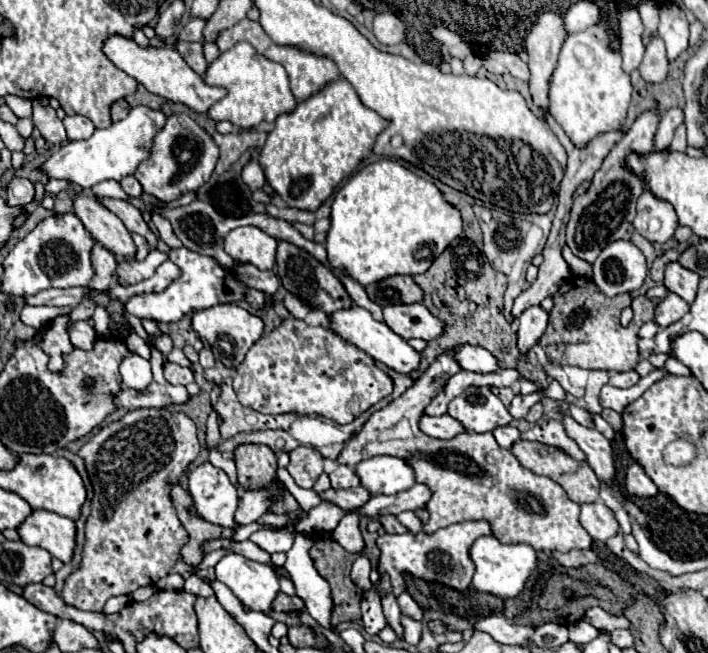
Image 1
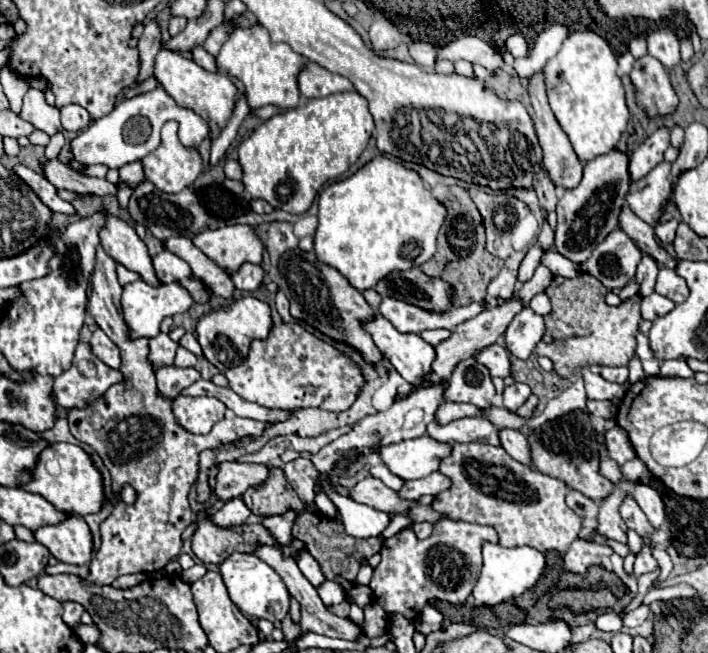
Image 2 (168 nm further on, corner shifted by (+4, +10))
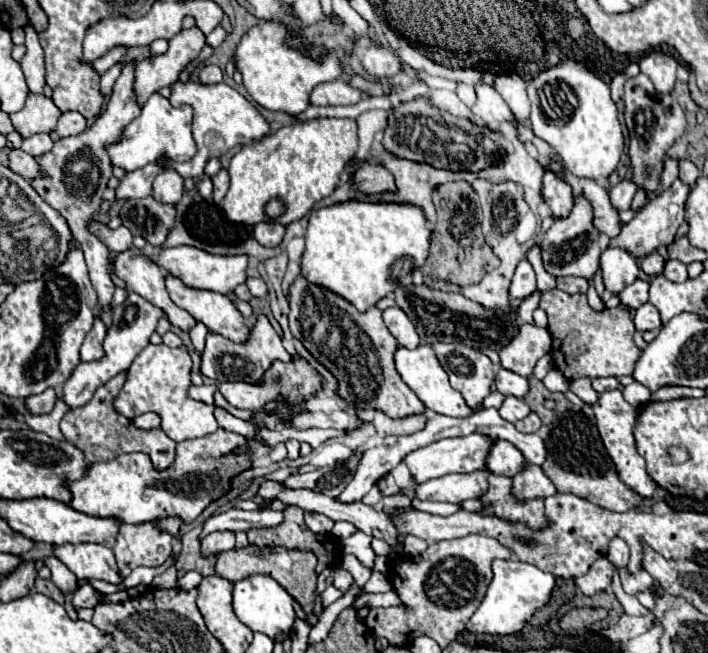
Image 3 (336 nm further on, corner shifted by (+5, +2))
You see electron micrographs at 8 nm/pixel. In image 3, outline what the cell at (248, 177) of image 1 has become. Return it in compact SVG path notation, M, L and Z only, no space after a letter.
M221 170L211 180L213 180L213 202L221 204L225 194L227 194L227 190L229 190L229 174L227 174L227 170Z

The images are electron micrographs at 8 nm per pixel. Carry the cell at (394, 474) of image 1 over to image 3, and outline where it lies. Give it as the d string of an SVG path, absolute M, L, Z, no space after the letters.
M469 434L469 436L461 436L461 438L445 438L445 440L433 442L429 446L425 446L425 448L419 448L419 450L411 452L403 462L409 466L415 480L419 484L423 484L427 480L441 478L445 474L475 472L475 470L483 468L485 460L487 460L487 454L489 454L493 444L495 444L495 438L485 436L485 434Z

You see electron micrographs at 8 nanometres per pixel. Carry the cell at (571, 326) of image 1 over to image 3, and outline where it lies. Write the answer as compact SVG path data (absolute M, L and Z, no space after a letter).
M557 288L541 292L539 308L543 308L547 318L549 318L549 332L553 336L551 354L553 354L555 366L565 374L567 380L577 380L577 378L583 378L583 376L587 376L587 378L601 378L601 376L621 378L621 376L631 376L633 374L633 368L635 368L635 362L641 356L641 350L633 342L635 326L633 326L631 308L621 304L617 308L605 308L603 312L595 312L587 304L585 294L565 294Z

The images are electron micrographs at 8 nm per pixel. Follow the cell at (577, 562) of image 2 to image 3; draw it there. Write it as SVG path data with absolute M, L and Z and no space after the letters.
M599 558L593 562L587 574L575 578L575 584L585 596L595 596L597 592L611 588L611 576L613 576L611 562L607 558Z

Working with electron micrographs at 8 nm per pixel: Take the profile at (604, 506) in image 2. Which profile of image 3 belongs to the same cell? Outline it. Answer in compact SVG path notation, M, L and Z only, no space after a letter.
M613 538L613 540L609 542L607 558L609 558L609 562L611 562L617 570L619 570L619 568L625 568L627 562L629 562L629 546L625 544L625 540Z

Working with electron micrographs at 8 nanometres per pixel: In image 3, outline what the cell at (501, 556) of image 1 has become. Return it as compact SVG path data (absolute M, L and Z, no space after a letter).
M495 560L493 580L485 594L485 600L467 622L467 630L475 634L497 634L497 636L517 634L531 620L535 610L543 608L551 600L553 588L555 578L533 564L521 560Z

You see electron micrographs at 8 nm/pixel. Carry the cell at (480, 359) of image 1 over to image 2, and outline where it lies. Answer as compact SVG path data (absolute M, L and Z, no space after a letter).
M500 344L486 346L486 348L480 350L480 354L476 354L474 358L476 358L476 362L480 362L482 366L486 366L492 376L500 376L500 378L510 376L510 360L508 360L508 352L506 352L504 346L500 346Z

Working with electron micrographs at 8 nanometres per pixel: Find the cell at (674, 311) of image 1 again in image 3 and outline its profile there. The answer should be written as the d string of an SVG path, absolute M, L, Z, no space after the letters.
M647 302L635 310L635 328L639 332L661 328L661 318L659 318L659 312L655 310L655 306L651 306Z

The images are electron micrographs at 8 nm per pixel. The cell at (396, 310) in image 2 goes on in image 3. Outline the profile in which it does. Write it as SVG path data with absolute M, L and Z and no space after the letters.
M399 306L383 310L383 322L385 322L387 330L395 336L395 340L399 342L399 346L403 346L403 348L415 348L419 344L419 336L415 332L415 326L411 324L411 320L407 318L407 314Z

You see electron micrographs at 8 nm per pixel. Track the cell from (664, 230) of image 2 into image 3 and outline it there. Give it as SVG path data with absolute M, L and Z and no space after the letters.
M653 252L653 254L649 254L649 256L643 258L641 270L643 270L647 276L657 276L657 274L663 272L663 264L665 264L663 256L657 254L657 252Z

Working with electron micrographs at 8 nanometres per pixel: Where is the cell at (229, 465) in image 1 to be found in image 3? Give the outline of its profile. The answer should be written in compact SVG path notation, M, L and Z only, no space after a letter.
M147 344L127 370L127 378L117 398L113 400L115 412L125 418L137 418L145 412L155 412L161 418L161 430L173 440L183 442L191 438L203 438L215 432L219 426L213 418L214 405L189 400L187 390L191 386L191 356L185 346L169 348L165 344Z

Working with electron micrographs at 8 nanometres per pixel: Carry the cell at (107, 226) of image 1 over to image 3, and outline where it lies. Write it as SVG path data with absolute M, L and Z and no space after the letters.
M135 248L121 252L115 260L115 274L125 280L125 284L129 286L129 292L139 294L141 298L145 298L147 302L151 302L153 306L161 308L167 316L167 320L171 322L171 326L177 326L183 332L189 332L191 326L197 324L197 320L185 312L183 308L179 308L167 294L165 288L165 274L163 270L153 264L147 256L143 256L141 252L137 252Z

